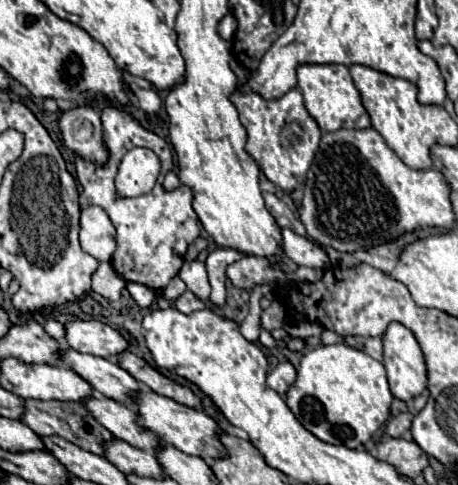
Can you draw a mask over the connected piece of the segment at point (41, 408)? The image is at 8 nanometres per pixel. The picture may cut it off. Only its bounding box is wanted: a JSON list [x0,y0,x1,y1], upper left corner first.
[21,399,113,455]

